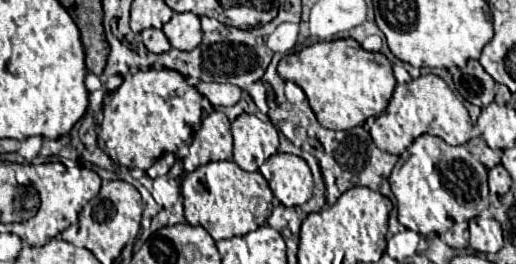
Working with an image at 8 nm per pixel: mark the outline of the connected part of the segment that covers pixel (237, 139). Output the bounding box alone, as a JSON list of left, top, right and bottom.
[232,115,278,171]

